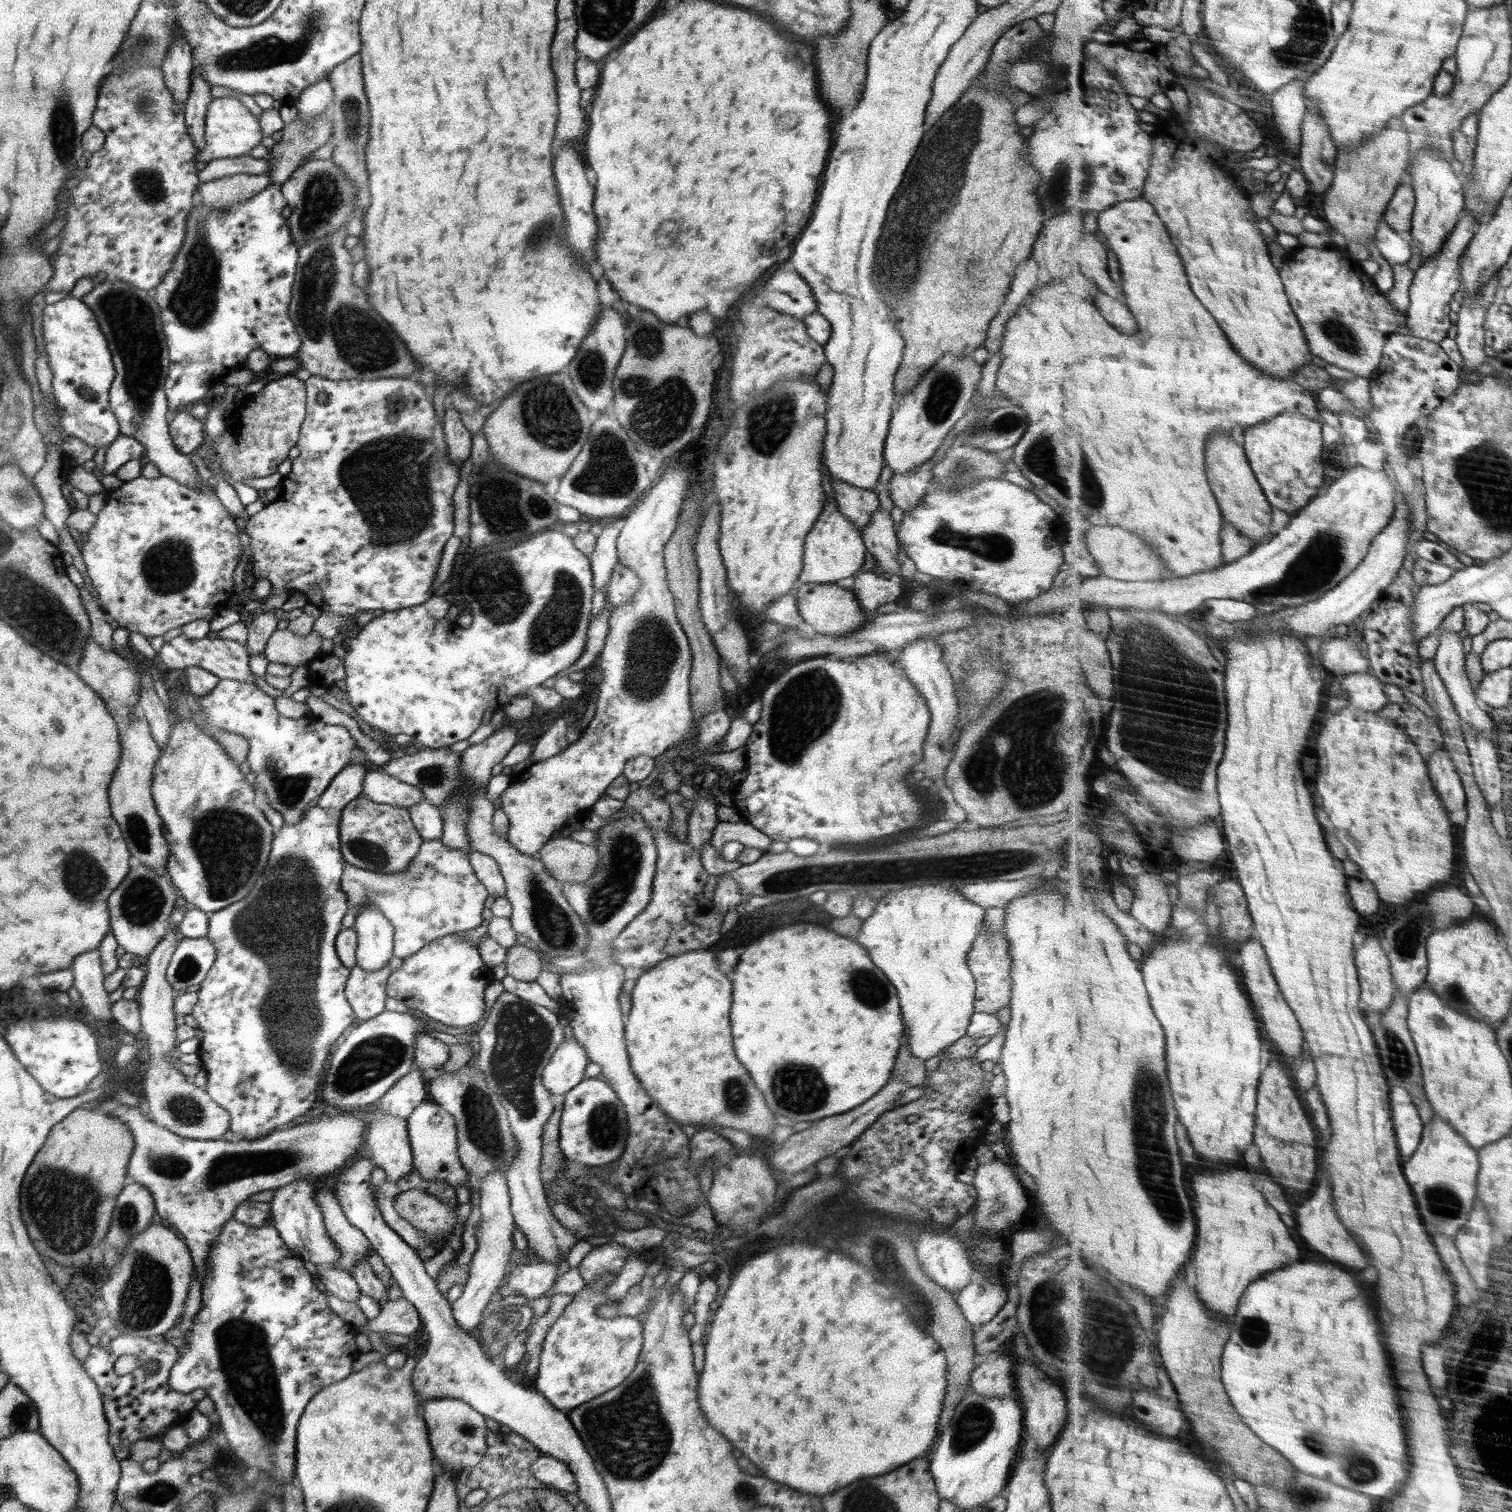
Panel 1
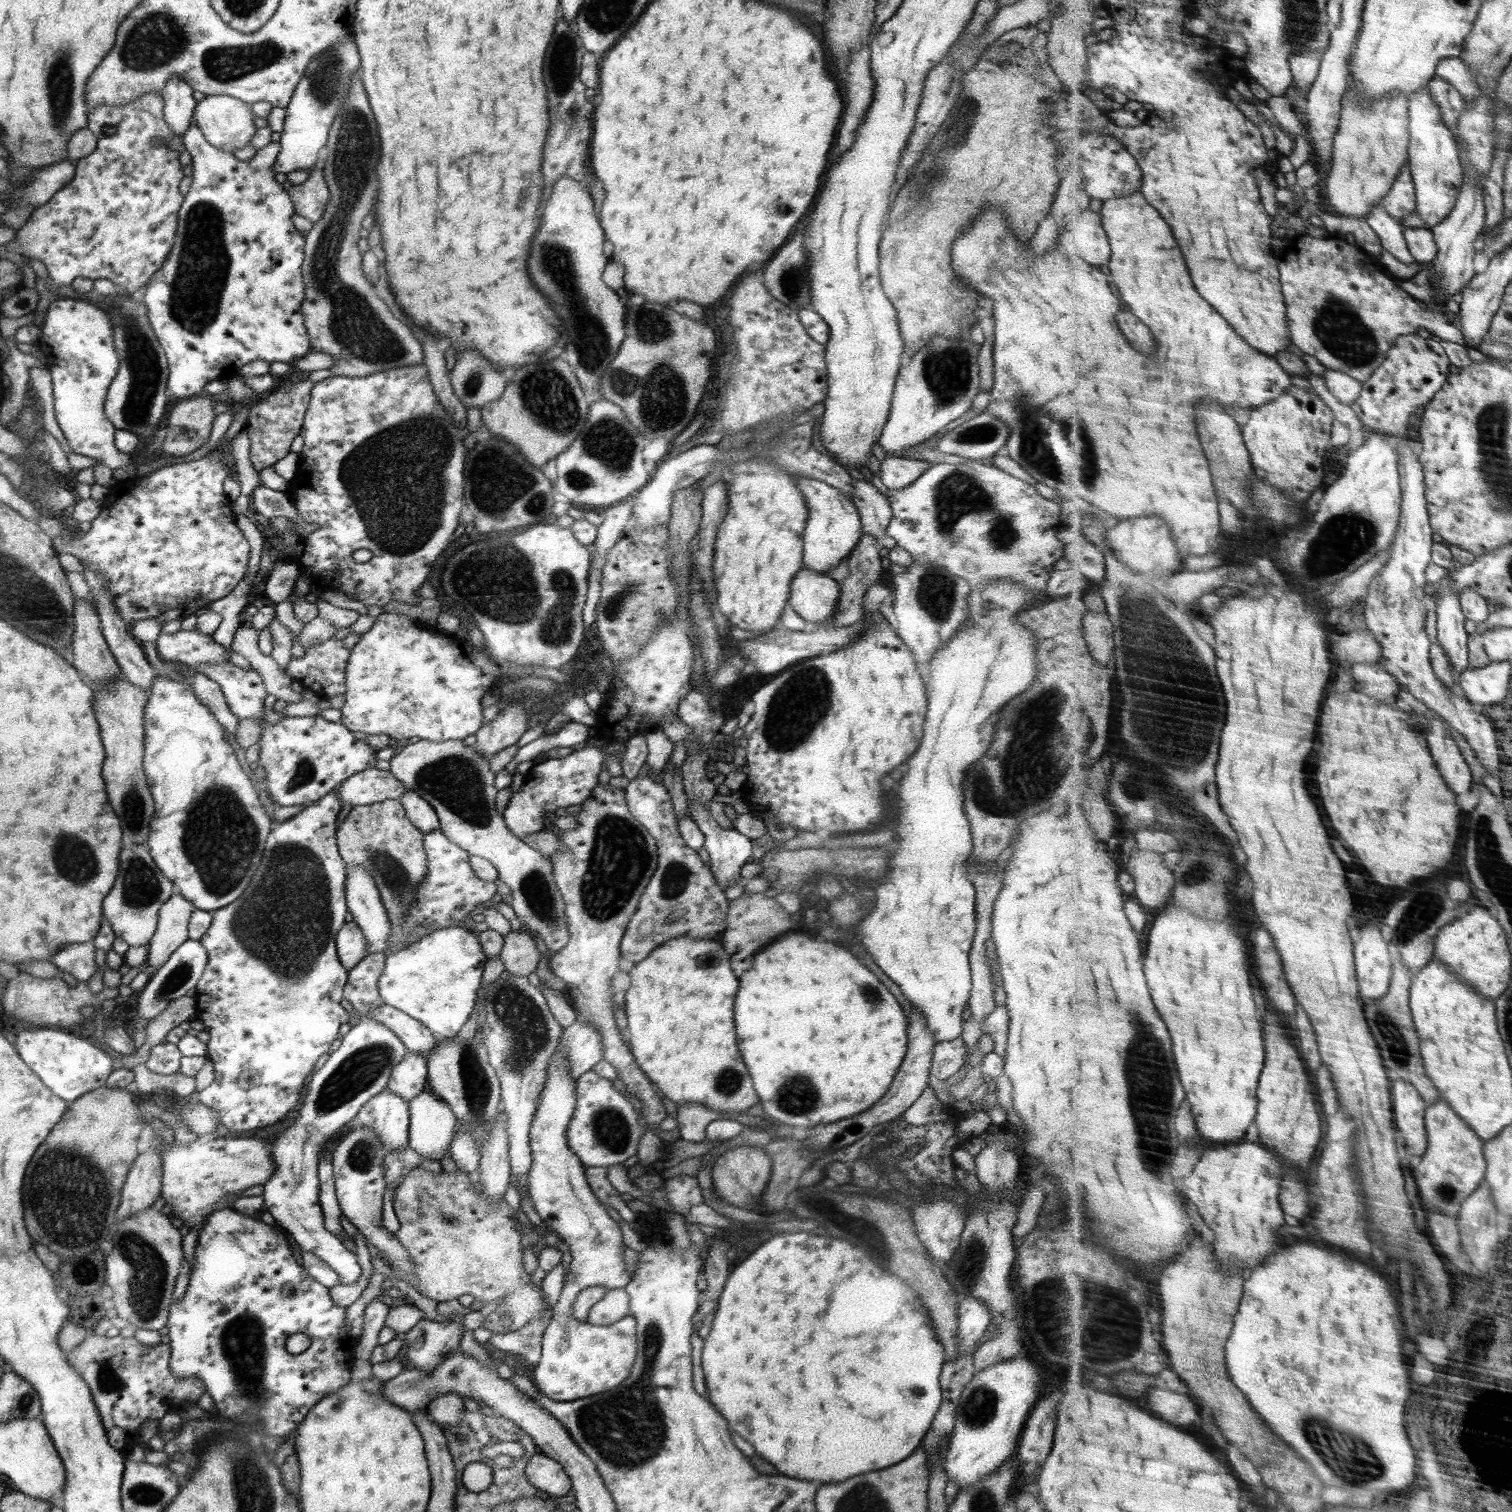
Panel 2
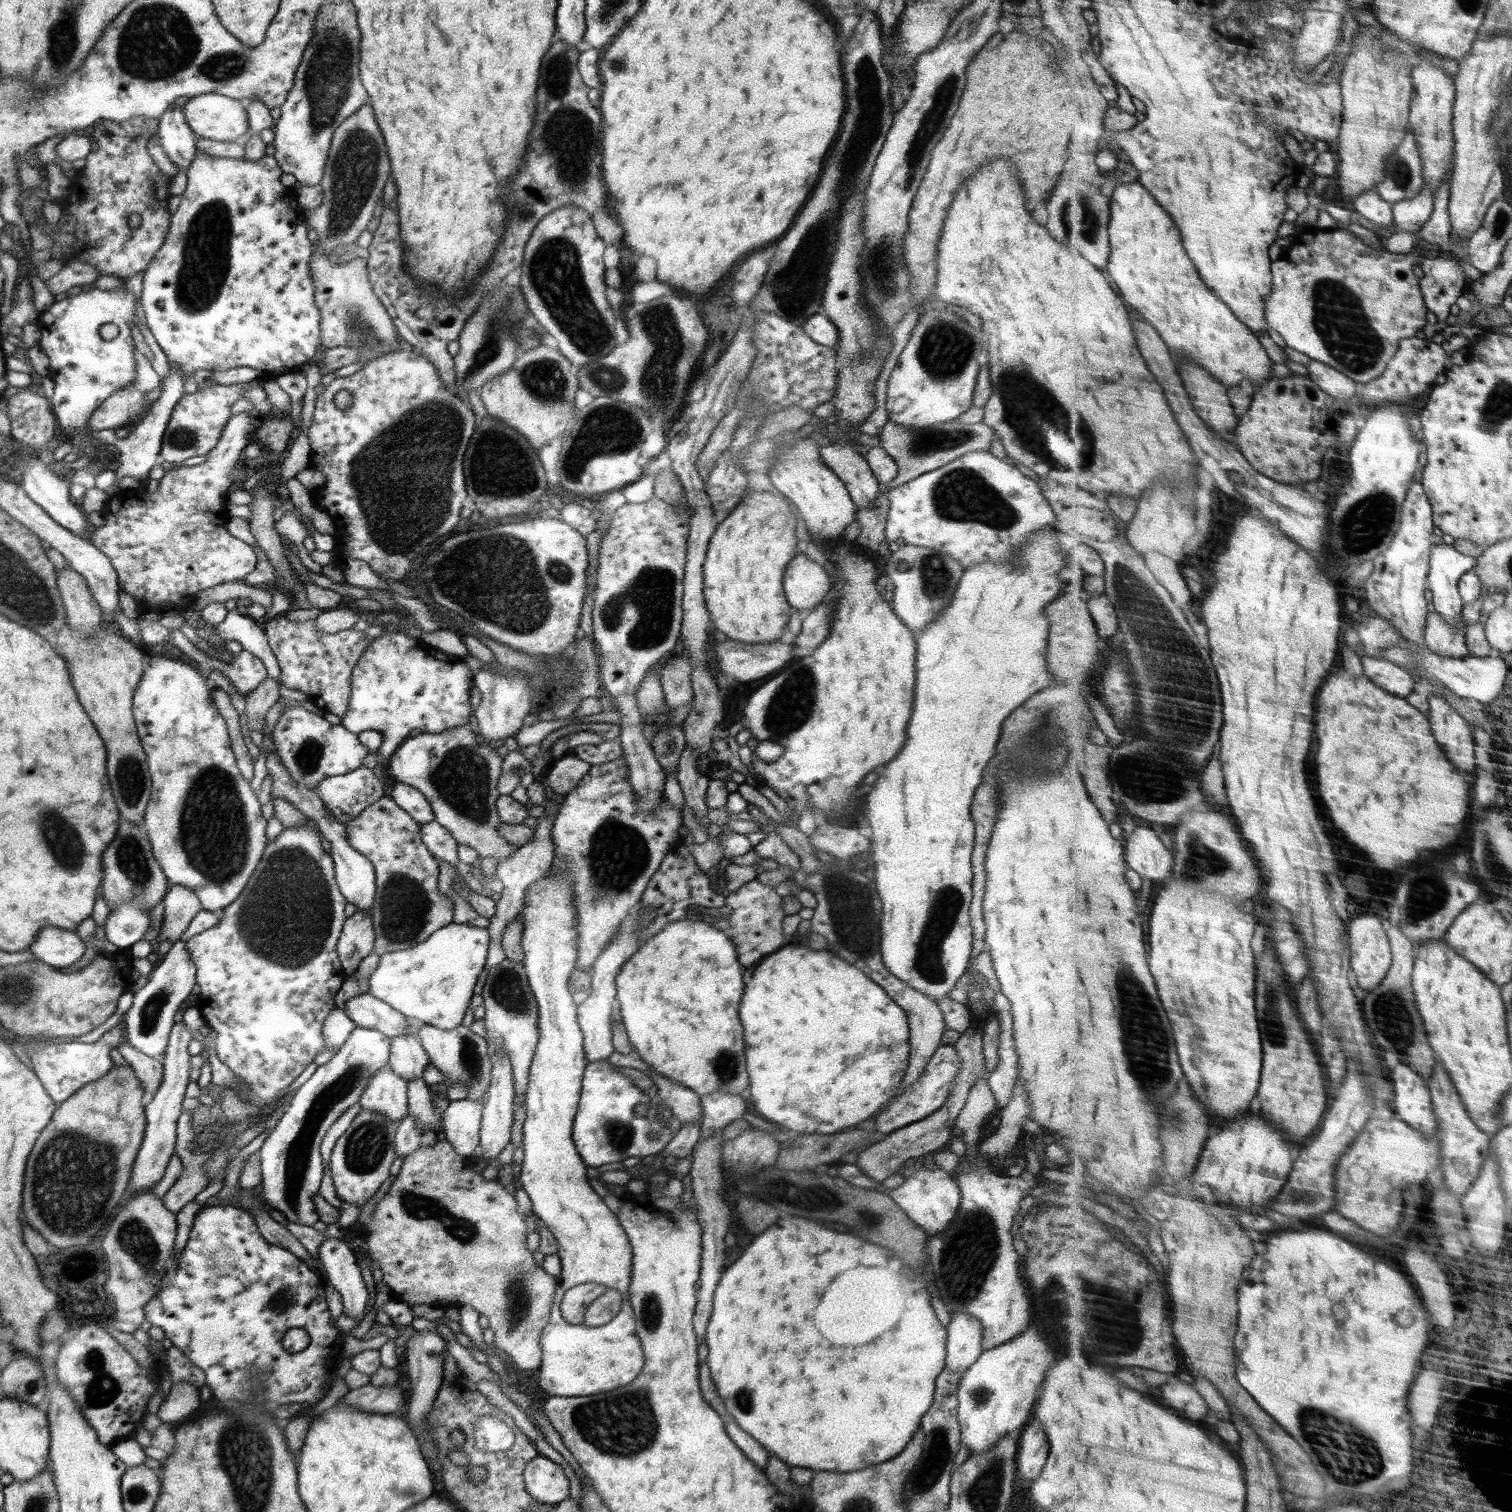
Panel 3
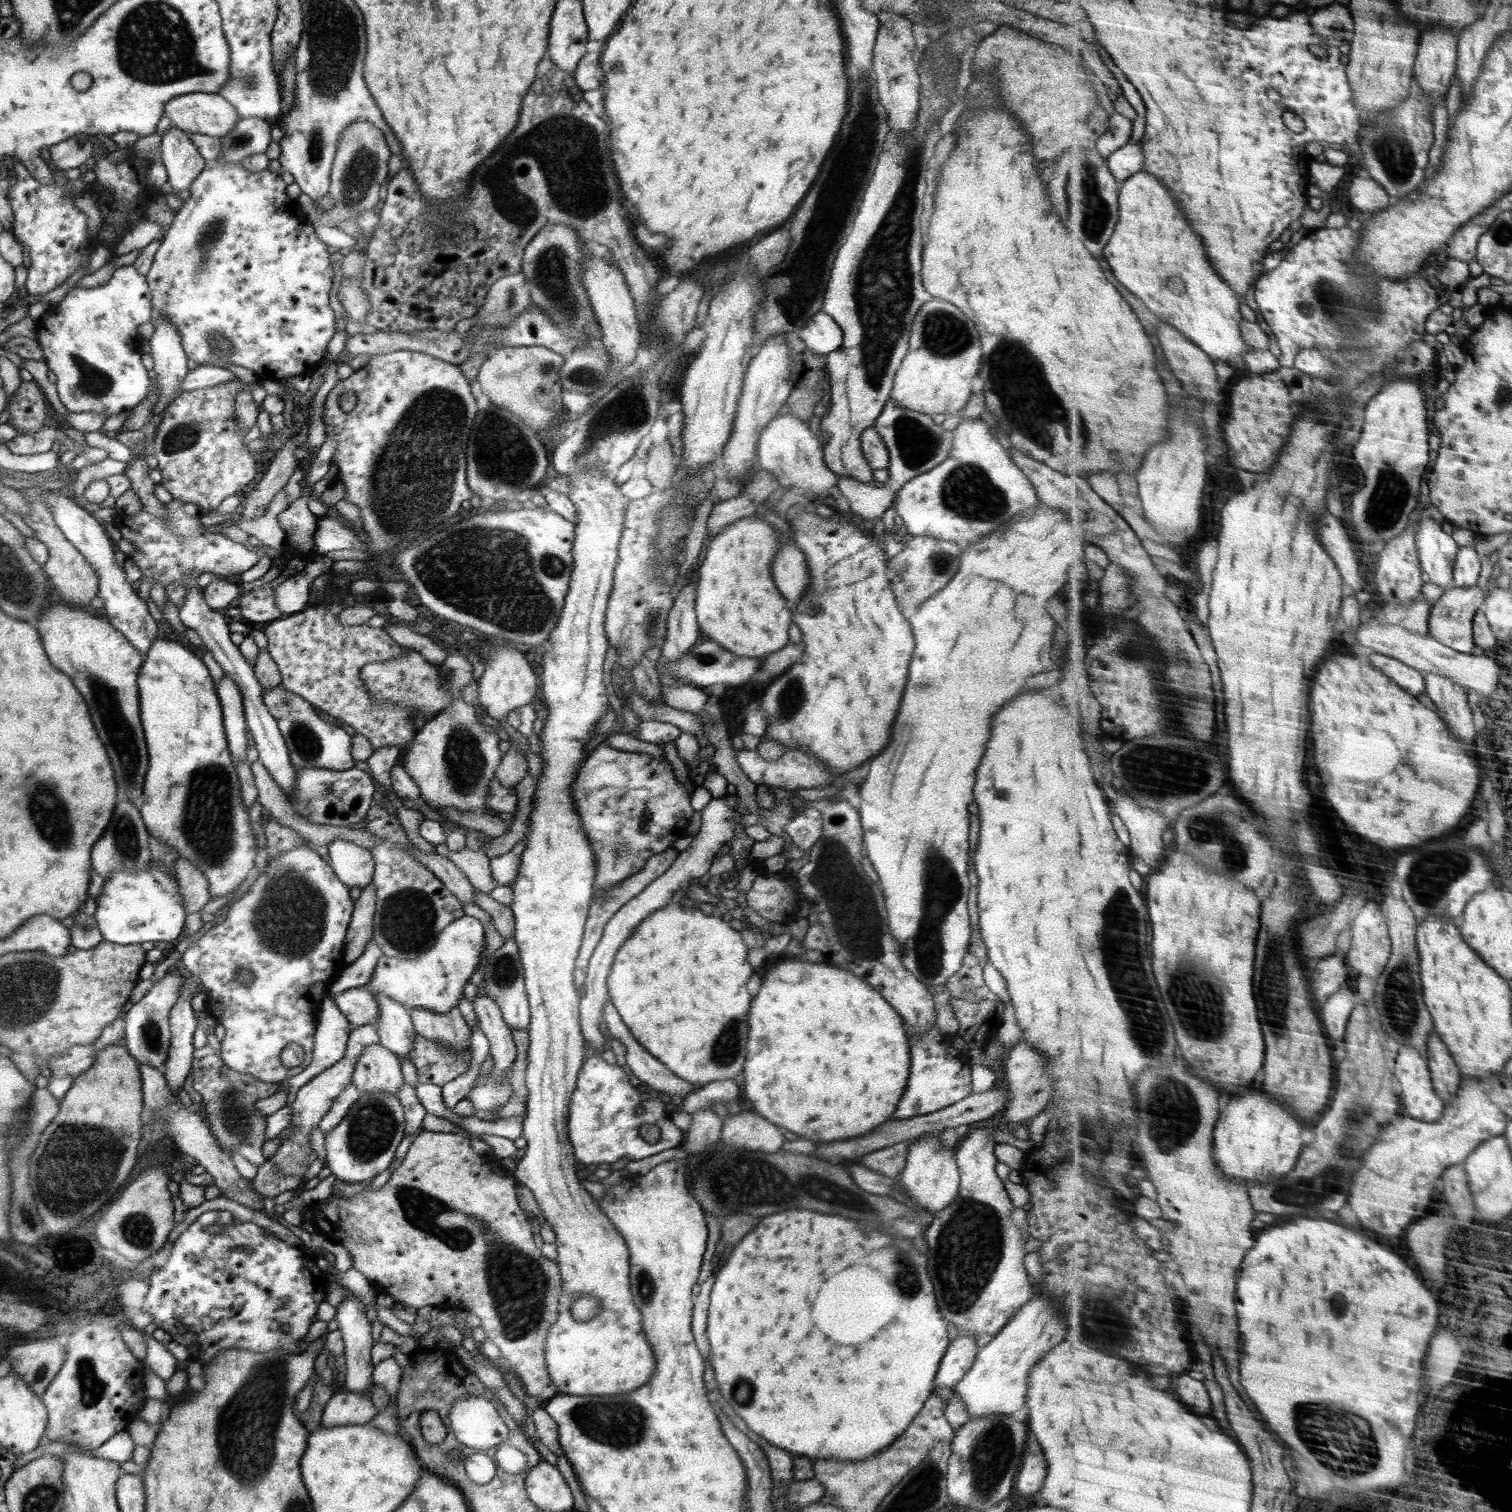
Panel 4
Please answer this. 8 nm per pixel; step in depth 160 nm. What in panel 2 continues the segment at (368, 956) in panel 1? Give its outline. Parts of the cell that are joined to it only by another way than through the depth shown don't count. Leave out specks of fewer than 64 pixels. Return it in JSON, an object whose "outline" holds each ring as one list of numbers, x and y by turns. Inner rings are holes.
{"outline":[[360,865,346,866,346,883,344,883,344,896,348,911,354,917,353,922,360,927,360,931,364,933,367,942,367,952,384,952,387,948,387,942,390,937,390,922,386,914,385,906,382,903,376,881,372,879,370,871,366,871]]}

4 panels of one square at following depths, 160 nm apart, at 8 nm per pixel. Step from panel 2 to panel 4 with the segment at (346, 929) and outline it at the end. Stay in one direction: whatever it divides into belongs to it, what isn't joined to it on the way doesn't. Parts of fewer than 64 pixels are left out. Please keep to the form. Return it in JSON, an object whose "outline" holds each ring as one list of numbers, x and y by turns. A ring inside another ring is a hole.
{"outline":[[370,882,362,889,360,897,354,903,354,911,348,926,348,934,342,947,343,961,349,965,363,953,368,941,373,938,373,919,376,904,376,887]]}

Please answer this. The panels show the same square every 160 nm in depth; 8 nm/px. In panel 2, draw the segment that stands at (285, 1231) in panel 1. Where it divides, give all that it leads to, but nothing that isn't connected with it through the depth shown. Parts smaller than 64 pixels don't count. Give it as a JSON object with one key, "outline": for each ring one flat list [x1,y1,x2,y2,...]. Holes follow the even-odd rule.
{"outline":[[363,1016,360,1022,352,1025,340,1042,330,1052,330,1057,320,1069,313,1071,312,1080,308,1084,308,1091,302,1100,300,1112,294,1123,288,1124,289,1128,284,1130,279,1138,272,1140,272,1154,275,1160,275,1171,272,1178,263,1184,262,1195,264,1211,270,1212,275,1218,275,1224,281,1226,290,1236,294,1238,301,1250,316,1255,324,1261,336,1274,338,1274,342,1285,352,1284,361,1275,358,1265,358,1257,350,1252,344,1243,325,1227,323,1212,319,1201,319,1176,318,1165,322,1149,332,1135,339,1128,353,1122,357,1112,371,1098,380,1094,387,1088,391,1070,407,1055,408,1050,404,1043,396,1036,395,1032,389,1030,380,1021,368,1016]]}

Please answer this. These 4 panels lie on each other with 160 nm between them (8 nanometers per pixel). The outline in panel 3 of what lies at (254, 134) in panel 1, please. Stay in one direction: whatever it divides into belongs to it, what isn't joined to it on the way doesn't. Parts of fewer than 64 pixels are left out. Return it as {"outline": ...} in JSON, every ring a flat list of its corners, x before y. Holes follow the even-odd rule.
{"outline":[[208,92,183,101,183,113,197,137,218,142,241,142,249,132,245,104]]}

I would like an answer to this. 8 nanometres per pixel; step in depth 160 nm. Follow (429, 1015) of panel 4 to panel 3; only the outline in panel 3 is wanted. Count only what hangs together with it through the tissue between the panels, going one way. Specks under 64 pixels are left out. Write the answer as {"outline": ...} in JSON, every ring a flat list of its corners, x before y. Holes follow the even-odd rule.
{"outline":[[428,1024,421,1025,416,1030,416,1036,426,1050,431,1062,444,1076,442,1087,453,1082,461,1082,467,1088,468,1100,485,1100,491,1083,492,1059,486,1051,487,1042,472,1029,460,1025,454,1030,442,1030]]}

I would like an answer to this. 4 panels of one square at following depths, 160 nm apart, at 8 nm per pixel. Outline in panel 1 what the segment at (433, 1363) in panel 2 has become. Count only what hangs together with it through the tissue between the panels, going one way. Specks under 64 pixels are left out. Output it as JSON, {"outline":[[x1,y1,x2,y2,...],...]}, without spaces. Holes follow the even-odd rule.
{"outline":[[499,1168,489,1172,482,1178,479,1188,481,1220,475,1228,478,1247,473,1254,474,1259,470,1262,469,1279,463,1284,462,1294,451,1303,456,1324,459,1324,466,1334,470,1334,480,1324,482,1312,488,1306,490,1296,500,1286,510,1262,511,1252,515,1248,512,1241,515,1220,511,1211,511,1198,505,1174,506,1172]]}

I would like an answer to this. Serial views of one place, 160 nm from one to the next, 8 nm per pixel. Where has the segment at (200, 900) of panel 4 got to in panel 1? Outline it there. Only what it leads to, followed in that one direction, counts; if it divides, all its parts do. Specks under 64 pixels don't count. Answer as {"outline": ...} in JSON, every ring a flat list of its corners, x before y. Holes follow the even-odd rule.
{"outline":[[175,906,170,915,170,929,168,935,144,960,145,977,143,984,138,988,138,1001,140,1002,141,1037,147,1037,143,1046,146,1066,141,1089,146,1097,150,1109,150,1117,158,1126,170,1130,177,1136,196,1140,223,1139,230,1129,230,1115,218,1103,212,1100,205,1087,196,1087,193,1079,183,1075,174,1065,165,1058,175,1050,176,1023,174,1000,177,993,166,980,166,971,171,961,173,952,178,943,183,939,180,933,180,924,184,920,186,908]]}

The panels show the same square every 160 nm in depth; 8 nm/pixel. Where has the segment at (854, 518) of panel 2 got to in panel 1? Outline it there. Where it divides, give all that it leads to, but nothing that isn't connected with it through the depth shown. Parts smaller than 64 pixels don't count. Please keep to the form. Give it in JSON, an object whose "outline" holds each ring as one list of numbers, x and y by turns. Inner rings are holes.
{"outline":[[826,494,822,513,806,535,803,547,803,567,798,578,800,583,836,583,842,578,854,577,869,564,869,555,860,530,840,513,836,498,830,499]]}

